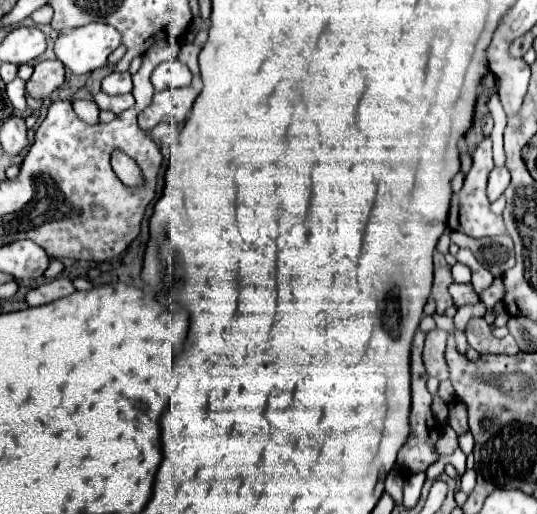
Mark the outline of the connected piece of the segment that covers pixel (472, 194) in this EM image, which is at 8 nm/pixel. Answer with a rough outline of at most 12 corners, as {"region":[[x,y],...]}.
{"region":[[492,138],[472,154],[462,190],[452,196],[458,224],[472,238],[506,234],[502,216],[490,210],[486,178]]}

